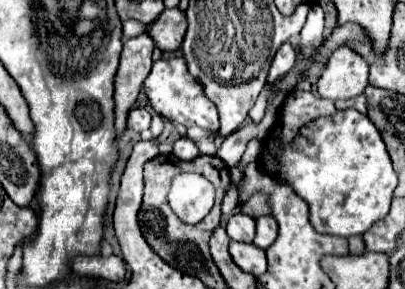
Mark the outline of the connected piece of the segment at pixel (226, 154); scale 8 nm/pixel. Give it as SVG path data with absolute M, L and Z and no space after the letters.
M278 93L278 95L274 97L274 101L272 101L272 105L266 109L266 115L264 115L264 119L262 119L260 125L244 123L238 131L234 131L230 137L224 139L224 143L222 143L222 147L218 149L216 155L218 155L228 167L234 167L234 165L240 161L240 157L242 157L244 151L246 151L246 143L248 143L252 137L264 139L264 137L268 135L268 131L272 129L272 125L274 125L276 119L278 119L278 109L280 109L284 97L286 97L286 93Z

